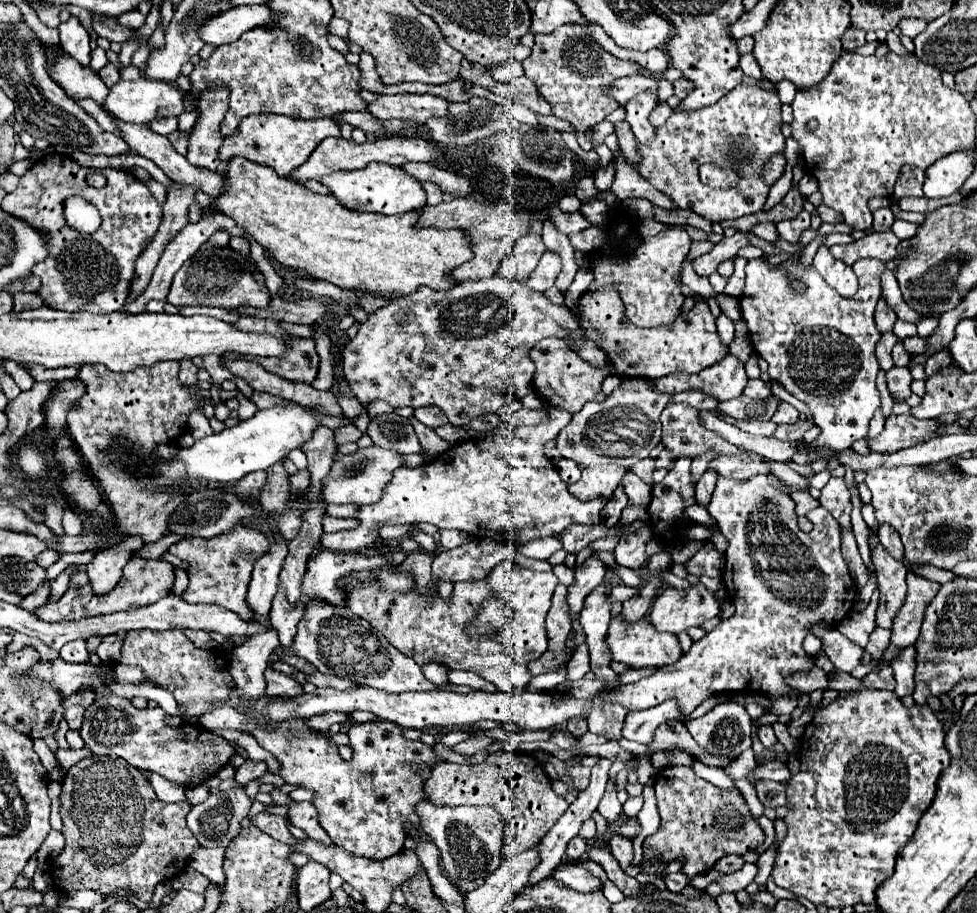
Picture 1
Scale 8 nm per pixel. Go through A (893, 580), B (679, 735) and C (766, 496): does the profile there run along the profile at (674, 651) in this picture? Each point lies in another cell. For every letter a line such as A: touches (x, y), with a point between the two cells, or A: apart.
A: apart
B: apart
C: touches (671, 663)

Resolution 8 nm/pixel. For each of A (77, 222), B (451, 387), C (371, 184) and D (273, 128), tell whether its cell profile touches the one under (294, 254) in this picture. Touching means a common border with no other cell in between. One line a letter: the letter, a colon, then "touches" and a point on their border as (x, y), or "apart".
A: apart
B: touches (423, 286)
C: touches (341, 203)
D: touches (257, 163)

